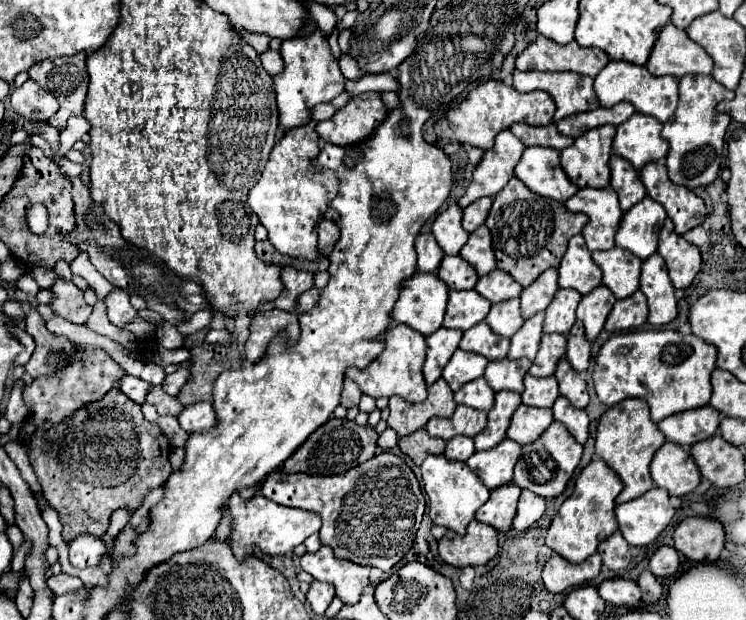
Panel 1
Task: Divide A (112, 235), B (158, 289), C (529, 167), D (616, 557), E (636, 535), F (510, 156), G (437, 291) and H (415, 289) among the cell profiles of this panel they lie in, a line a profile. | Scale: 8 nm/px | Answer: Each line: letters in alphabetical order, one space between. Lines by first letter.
A B
C
D
E
F
G H

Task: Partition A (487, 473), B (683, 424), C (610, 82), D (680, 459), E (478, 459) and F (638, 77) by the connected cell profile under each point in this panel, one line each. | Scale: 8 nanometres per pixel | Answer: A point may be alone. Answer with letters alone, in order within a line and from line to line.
A E
B
C F
D

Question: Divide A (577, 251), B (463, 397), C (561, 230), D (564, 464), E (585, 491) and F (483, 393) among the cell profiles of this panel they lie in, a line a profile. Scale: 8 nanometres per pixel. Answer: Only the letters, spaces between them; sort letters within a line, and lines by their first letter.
A
B F
C
D
E

